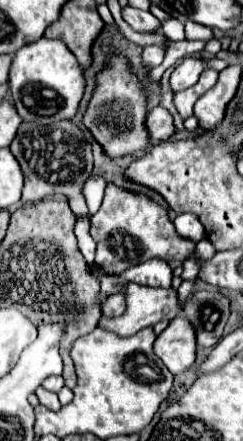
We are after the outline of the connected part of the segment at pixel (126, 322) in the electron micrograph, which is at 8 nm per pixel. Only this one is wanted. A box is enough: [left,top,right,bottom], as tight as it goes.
[98,283,180,337]

